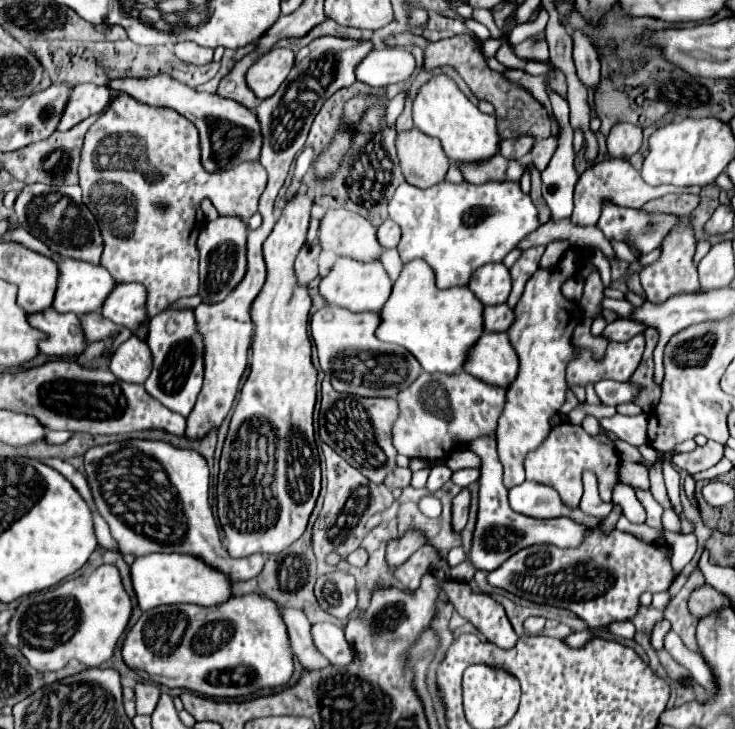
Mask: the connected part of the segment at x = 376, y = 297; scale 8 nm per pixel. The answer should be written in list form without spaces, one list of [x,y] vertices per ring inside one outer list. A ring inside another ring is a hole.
[[[339,258],[335,266],[329,270],[329,274],[319,284],[319,294],[325,298],[331,306],[341,306],[351,312],[381,312],[383,304],[387,302],[391,294],[393,282],[389,280],[385,268],[379,260],[373,262],[357,262],[353,258]]]

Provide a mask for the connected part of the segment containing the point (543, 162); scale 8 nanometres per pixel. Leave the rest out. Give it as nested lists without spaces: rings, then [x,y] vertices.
[[[553,136],[545,138],[545,140],[535,140],[535,144],[531,148],[531,162],[533,162],[533,166],[537,170],[543,170],[549,164],[555,148],[557,148],[557,138],[553,138]]]

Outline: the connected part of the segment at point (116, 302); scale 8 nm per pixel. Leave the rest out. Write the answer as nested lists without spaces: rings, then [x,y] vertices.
[[[137,282],[117,284],[113,292],[109,292],[105,304],[101,306],[101,314],[111,322],[125,326],[129,330],[137,330],[145,316],[145,288]]]

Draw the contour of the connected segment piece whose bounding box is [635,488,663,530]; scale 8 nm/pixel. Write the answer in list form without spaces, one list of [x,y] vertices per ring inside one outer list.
[[[635,488],[635,494],[637,494],[637,500],[641,502],[641,506],[643,506],[645,512],[647,512],[645,524],[651,526],[651,528],[655,528],[655,530],[661,530],[661,528],[663,528],[663,526],[661,526],[661,514],[663,514],[661,504],[651,496],[649,490],[639,490],[639,488]]]

